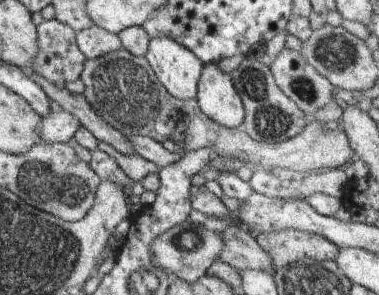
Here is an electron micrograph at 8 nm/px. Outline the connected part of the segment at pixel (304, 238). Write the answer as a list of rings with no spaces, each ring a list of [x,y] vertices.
[[[281,229],[280,232],[260,233],[257,237],[269,257],[272,257],[274,270],[303,258],[317,260],[333,274],[339,270],[334,259],[340,247],[322,235]]]

